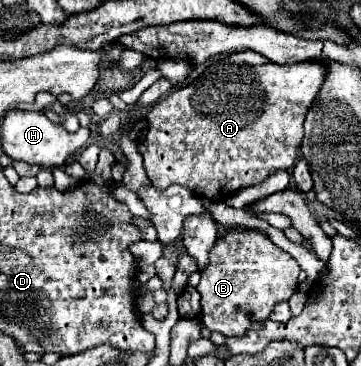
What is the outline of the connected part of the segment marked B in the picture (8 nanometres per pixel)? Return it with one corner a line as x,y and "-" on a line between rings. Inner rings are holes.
231,229
225,235
221,235
215,243
215,249
211,249
209,263
201,271
201,283
197,285
197,291
201,293
201,311
203,311
203,325
209,331
219,331
223,335
243,335
253,321
265,321
275,303
291,299
291,295
297,291
297,277
301,269
297,261
279,249
267,235
263,235
257,229

